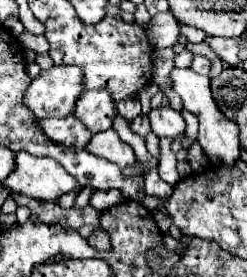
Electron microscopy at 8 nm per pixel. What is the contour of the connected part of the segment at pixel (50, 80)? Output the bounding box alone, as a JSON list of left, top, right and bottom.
[26,67,84,119]

